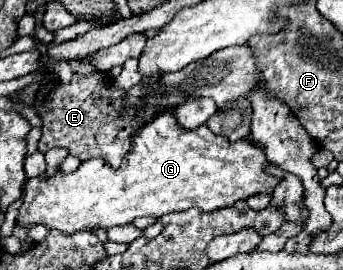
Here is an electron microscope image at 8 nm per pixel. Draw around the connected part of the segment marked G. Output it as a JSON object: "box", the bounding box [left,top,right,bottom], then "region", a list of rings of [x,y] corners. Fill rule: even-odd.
{"box":[16,110,278,234],"region":[[[168,110],[168,112],[160,112],[160,114],[156,114],[150,122],[146,122],[142,128],[138,128],[138,132],[134,132],[130,152],[124,156],[124,160],[122,160],[120,168],[112,168],[112,166],[110,166],[110,164],[106,164],[104,160],[94,158],[94,160],[82,162],[82,164],[78,166],[78,170],[76,170],[76,172],[70,172],[70,174],[56,172],[56,174],[54,174],[54,176],[50,176],[50,178],[44,178],[44,176],[30,178],[30,180],[24,184],[24,200],[22,200],[20,214],[18,214],[16,222],[18,222],[18,224],[22,224],[22,226],[42,222],[42,224],[46,224],[48,228],[56,228],[56,230],[60,230],[60,232],[64,232],[64,234],[74,234],[74,232],[80,232],[80,230],[92,230],[92,228],[96,228],[96,226],[100,226],[100,228],[122,226],[122,224],[132,222],[136,216],[152,216],[152,218],[160,218],[160,216],[164,216],[164,214],[168,214],[168,212],[184,212],[184,210],[190,210],[190,208],[200,208],[202,212],[212,212],[212,210],[218,210],[218,208],[232,206],[232,204],[234,204],[234,202],[238,202],[238,200],[248,200],[248,198],[250,198],[250,196],[254,196],[254,194],[272,194],[272,192],[274,192],[274,188],[278,186],[278,178],[266,172],[266,166],[270,166],[270,164],[272,164],[272,162],[268,162],[268,160],[266,160],[266,156],[264,156],[264,148],[262,148],[260,144],[250,142],[250,140],[246,140],[246,138],[242,138],[242,140],[238,140],[238,142],[230,142],[226,136],[218,136],[218,134],[214,134],[206,124],[198,126],[196,130],[186,130],[186,128],[182,128],[182,126],[178,124],[178,120],[176,120],[174,112],[170,112],[170,110]]]}

